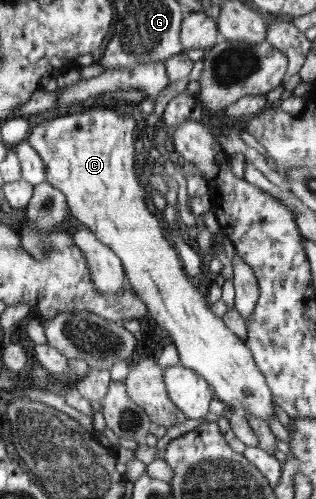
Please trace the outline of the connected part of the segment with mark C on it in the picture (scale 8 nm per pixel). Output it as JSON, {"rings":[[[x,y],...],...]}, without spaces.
{"rings":[[[118,106],[113,109],[106,107],[36,124],[26,141],[42,158],[46,168],[46,180],[66,195],[70,214],[88,228],[100,243],[108,246],[120,258],[126,279],[134,288],[136,295],[144,302],[144,306],[148,308],[148,317],[154,318],[156,324],[164,332],[169,332],[172,337],[180,364],[207,378],[213,386],[212,389],[216,391],[216,398],[230,404],[237,412],[248,411],[264,419],[268,424],[270,419],[276,416],[275,396],[266,381],[266,376],[258,370],[259,366],[254,364],[254,352],[250,352],[251,348],[244,344],[245,340],[240,340],[230,328],[226,328],[222,317],[218,318],[212,314],[212,310],[208,310],[204,294],[190,282],[190,277],[184,274],[174,244],[170,244],[165,232],[162,232],[154,212],[146,208],[144,192],[134,172],[136,146],[132,134],[135,133],[135,128],[135,118],[130,117],[129,113],[122,114]]]}

